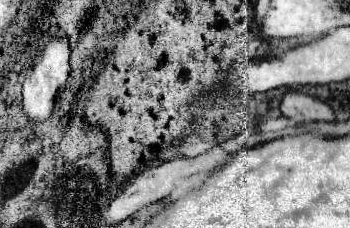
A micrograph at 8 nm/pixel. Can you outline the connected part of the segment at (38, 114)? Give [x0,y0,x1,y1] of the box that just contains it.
[22,36,70,122]

